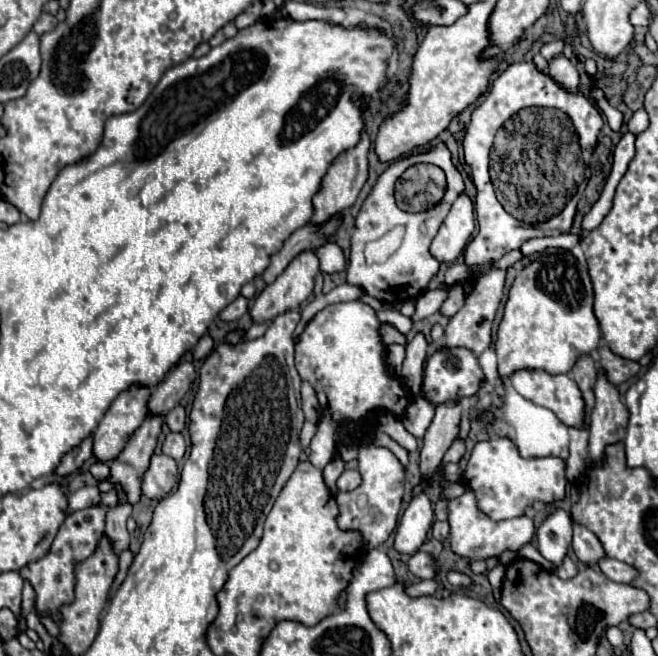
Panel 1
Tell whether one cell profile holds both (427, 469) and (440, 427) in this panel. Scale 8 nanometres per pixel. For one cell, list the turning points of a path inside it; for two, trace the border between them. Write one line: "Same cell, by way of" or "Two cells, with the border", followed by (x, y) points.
Same cell, by way of (434, 447)

